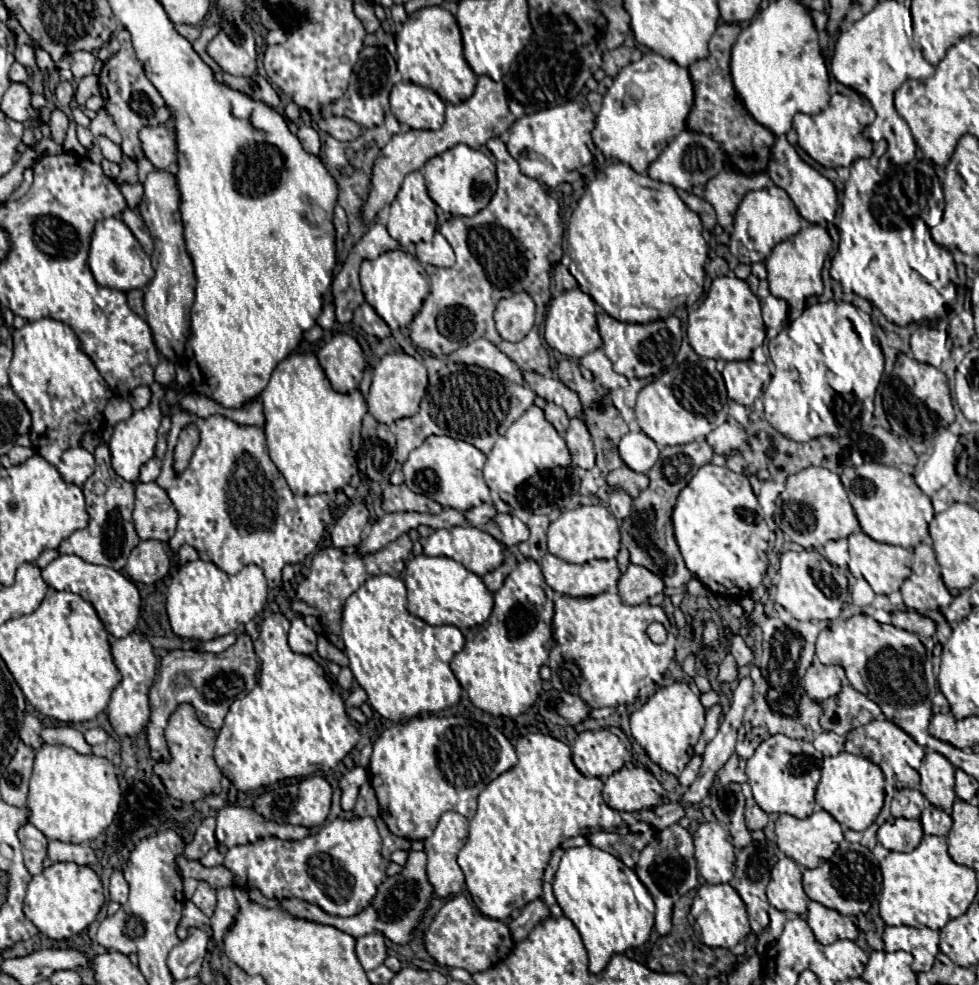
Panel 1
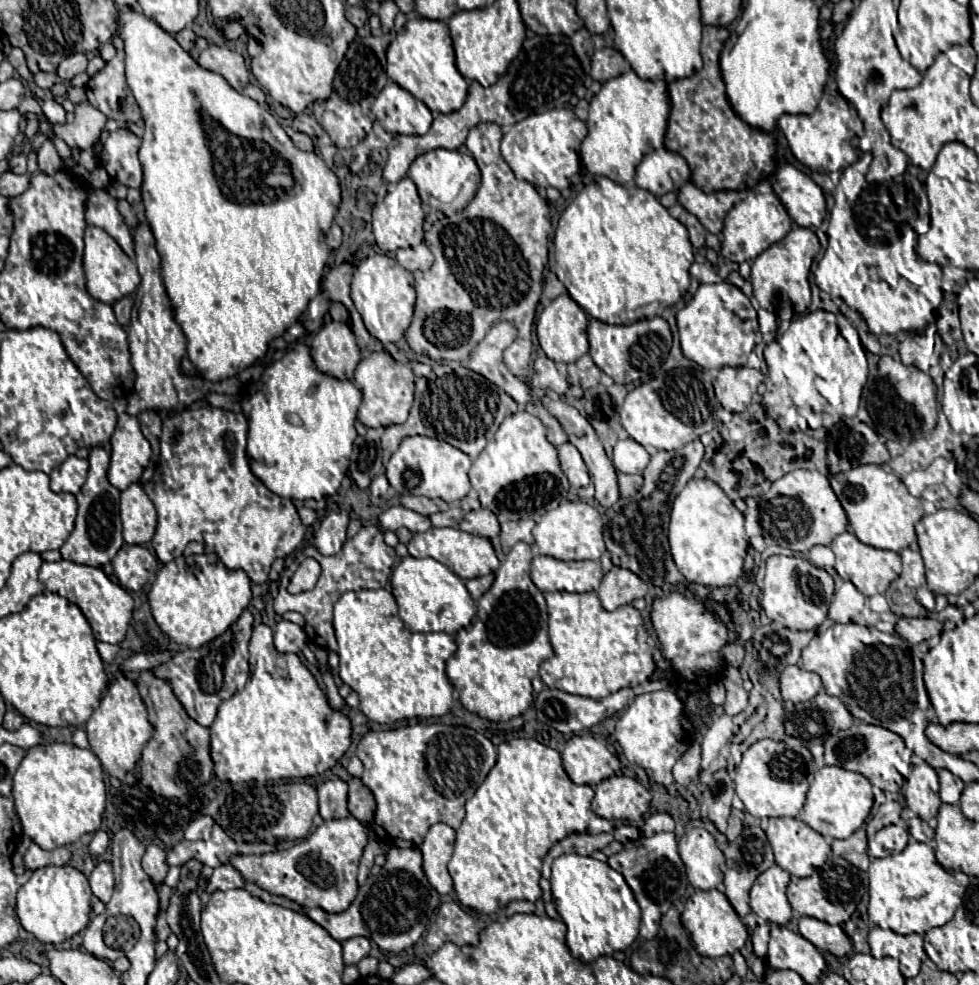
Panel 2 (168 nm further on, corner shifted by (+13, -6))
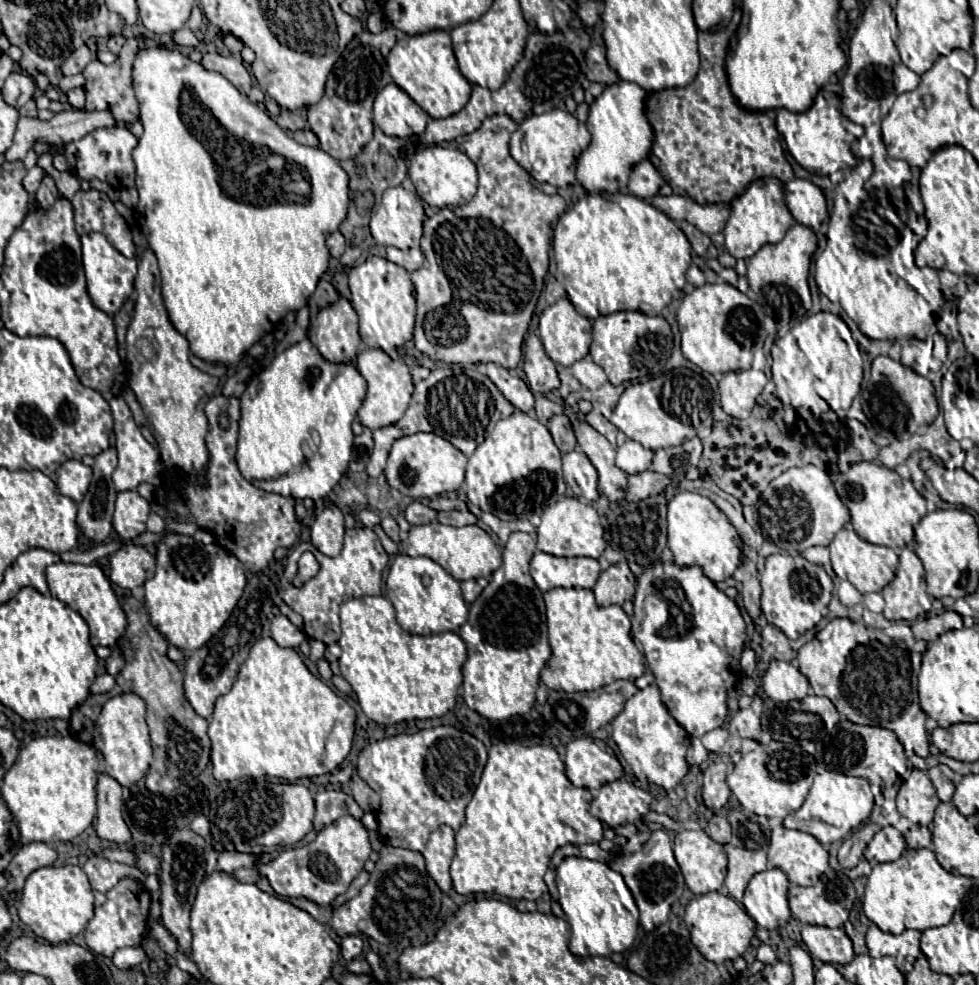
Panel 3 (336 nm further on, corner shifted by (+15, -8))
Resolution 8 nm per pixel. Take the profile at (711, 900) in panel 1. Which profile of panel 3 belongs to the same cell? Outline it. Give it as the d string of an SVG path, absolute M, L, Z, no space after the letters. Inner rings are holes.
M709 892L695 896L687 904L685 912L685 924L691 932L691 942L693 946L711 962L725 962L725 960L735 960L737 956L743 956L743 952L749 948L751 938L753 938L753 918L743 910L741 904L737 904L733 898L719 894L719 892Z

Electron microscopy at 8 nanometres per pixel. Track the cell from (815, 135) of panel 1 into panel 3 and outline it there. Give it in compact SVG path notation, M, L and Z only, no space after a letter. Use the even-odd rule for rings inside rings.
M823 92L817 94L815 104L801 114L793 114L789 110L777 110L777 130L787 142L789 154L809 172L815 174L833 174L837 170L853 168L858 160L851 152L850 146L859 136L863 136L863 128L841 116L839 106L833 104L833 98L827 98ZM843 118L843 122L841 122Z

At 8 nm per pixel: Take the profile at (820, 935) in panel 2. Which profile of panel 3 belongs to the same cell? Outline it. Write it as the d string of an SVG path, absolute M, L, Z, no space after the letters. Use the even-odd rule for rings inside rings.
M805 924L801 928L803 942L809 948L809 954L819 958L821 962L829 964L847 964L853 960L853 944L849 936L841 928L825 928L825 926L811 926Z

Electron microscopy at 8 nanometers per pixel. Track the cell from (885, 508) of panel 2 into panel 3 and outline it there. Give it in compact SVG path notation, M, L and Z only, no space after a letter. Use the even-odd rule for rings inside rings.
M873 462L853 464L845 474L833 476L841 502L851 512L855 532L871 544L887 548L903 548L913 540L913 526L925 516L925 498L915 490L911 480L903 480L895 470Z

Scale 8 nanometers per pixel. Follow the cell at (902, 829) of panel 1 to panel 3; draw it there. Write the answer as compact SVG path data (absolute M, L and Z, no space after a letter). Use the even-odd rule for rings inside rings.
M883 826L865 848L865 858L869 862L893 862L899 860L907 848L903 834L893 826Z

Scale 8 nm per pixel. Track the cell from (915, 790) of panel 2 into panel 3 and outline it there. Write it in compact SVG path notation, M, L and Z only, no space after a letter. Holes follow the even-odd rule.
M911 770L909 780L905 780L905 784L901 784L899 794L897 794L897 810L901 814L901 821L896 828L903 835L909 824L919 824L921 828L927 828L927 824L933 820L935 808L939 804L941 804L941 800L937 798L937 792L935 792L933 782L929 780L927 772Z

